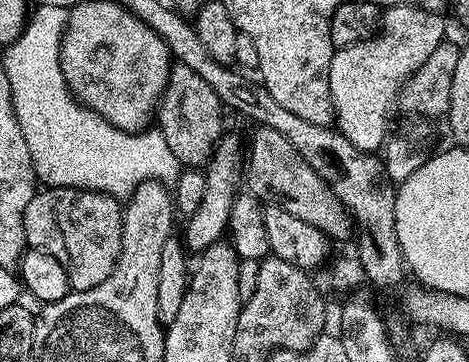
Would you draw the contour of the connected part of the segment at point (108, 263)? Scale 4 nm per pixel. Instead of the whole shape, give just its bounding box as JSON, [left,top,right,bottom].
[23,187,123,291]

